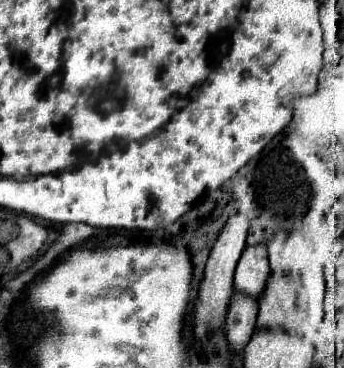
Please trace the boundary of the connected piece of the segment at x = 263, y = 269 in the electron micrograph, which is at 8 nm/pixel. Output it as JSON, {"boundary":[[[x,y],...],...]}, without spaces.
{"boundary":[[[256,245],[254,249],[244,249],[236,267],[236,279],[234,279],[236,291],[260,299],[260,291],[264,291],[268,275],[270,275],[270,265],[266,247]]]}

